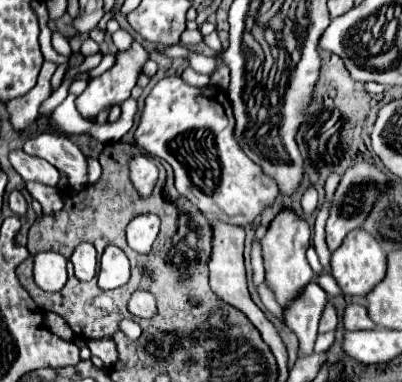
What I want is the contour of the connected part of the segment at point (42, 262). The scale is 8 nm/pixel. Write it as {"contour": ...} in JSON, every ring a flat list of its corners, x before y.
{"contour":[[39,252,33,256,33,272,35,282,45,292,61,290,67,282,67,270,65,270,65,258,61,258,55,252]]}

